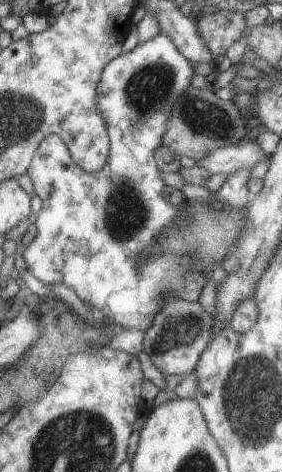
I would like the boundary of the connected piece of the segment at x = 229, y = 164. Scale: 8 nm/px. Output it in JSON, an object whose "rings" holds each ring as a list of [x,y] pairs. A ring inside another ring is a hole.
{"rings":[[[247,140],[242,146],[230,145],[212,150],[194,162],[198,168],[212,174],[232,174],[240,168],[251,168],[266,158],[266,153],[255,141]]]}

